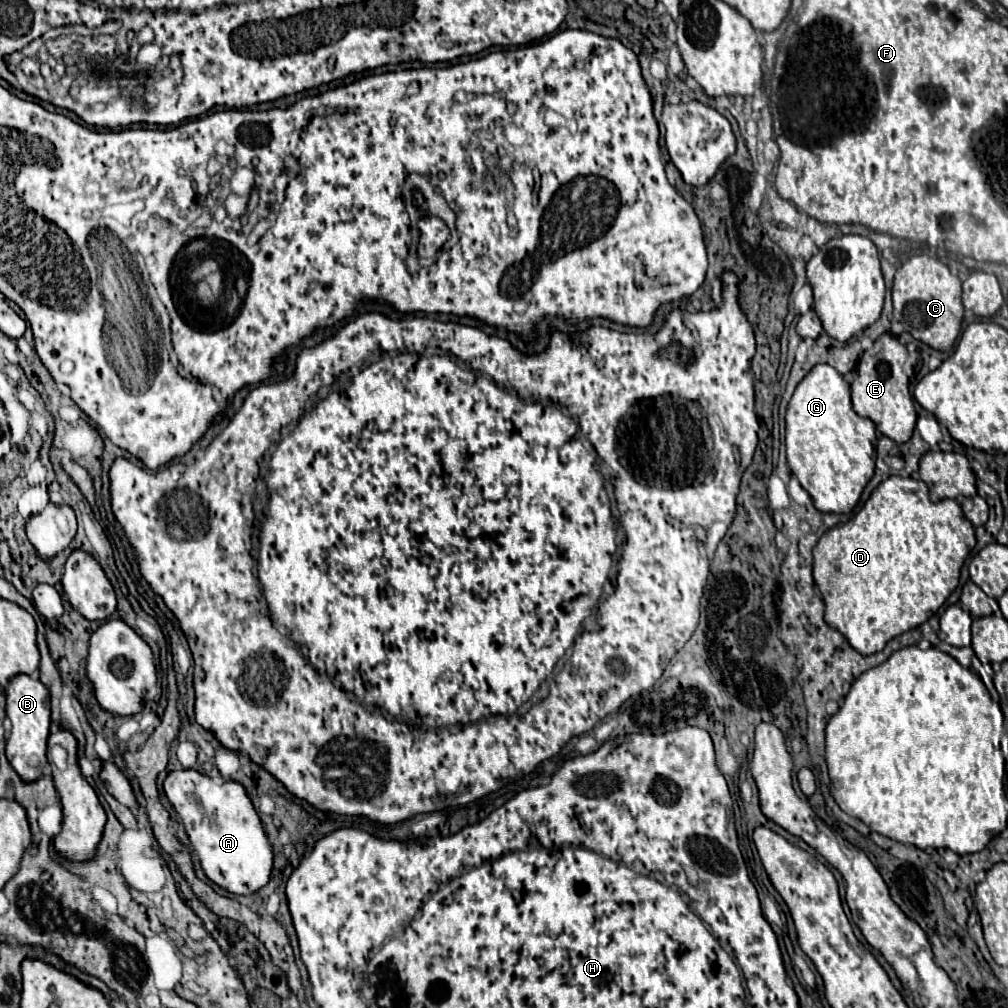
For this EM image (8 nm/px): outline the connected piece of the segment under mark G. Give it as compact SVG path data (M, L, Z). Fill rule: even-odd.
M815 364L793 392L785 424L789 468L813 498L813 506L821 512L851 512L873 476L877 434L869 418L853 412L849 383L829 364Z

